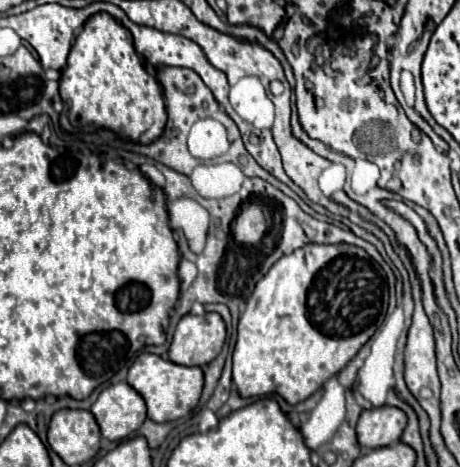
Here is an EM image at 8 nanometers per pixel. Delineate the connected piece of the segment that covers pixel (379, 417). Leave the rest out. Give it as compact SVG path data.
M380 406L366 410L356 426L358 444L364 450L392 446L400 440L404 426L406 426L406 414L398 408Z

